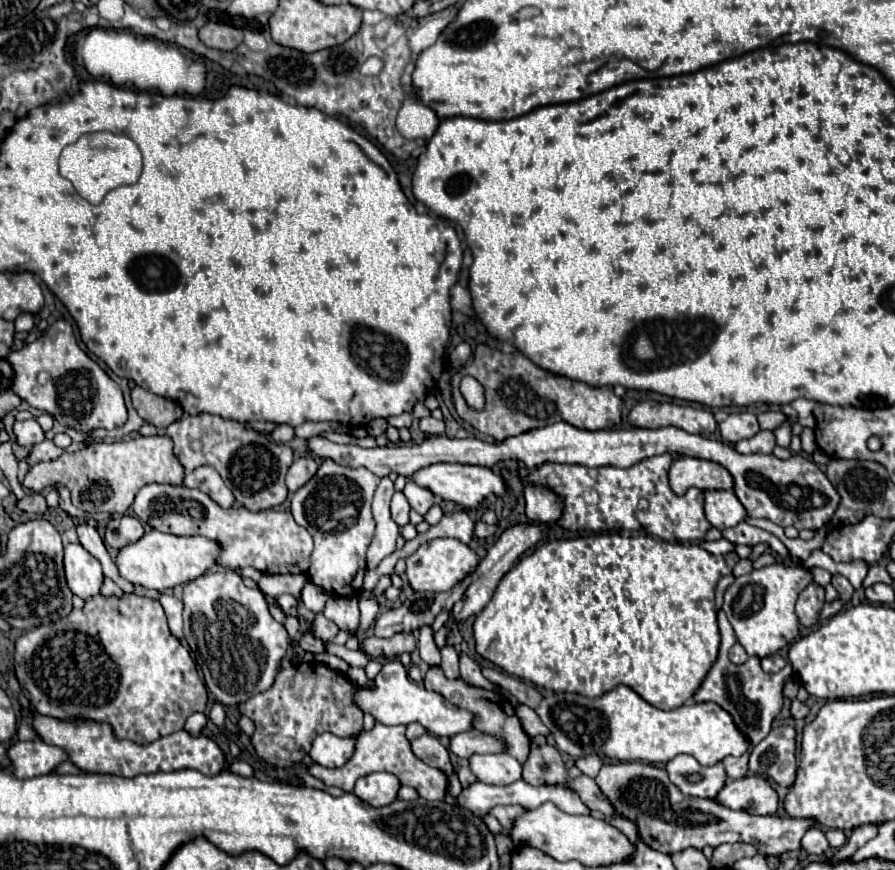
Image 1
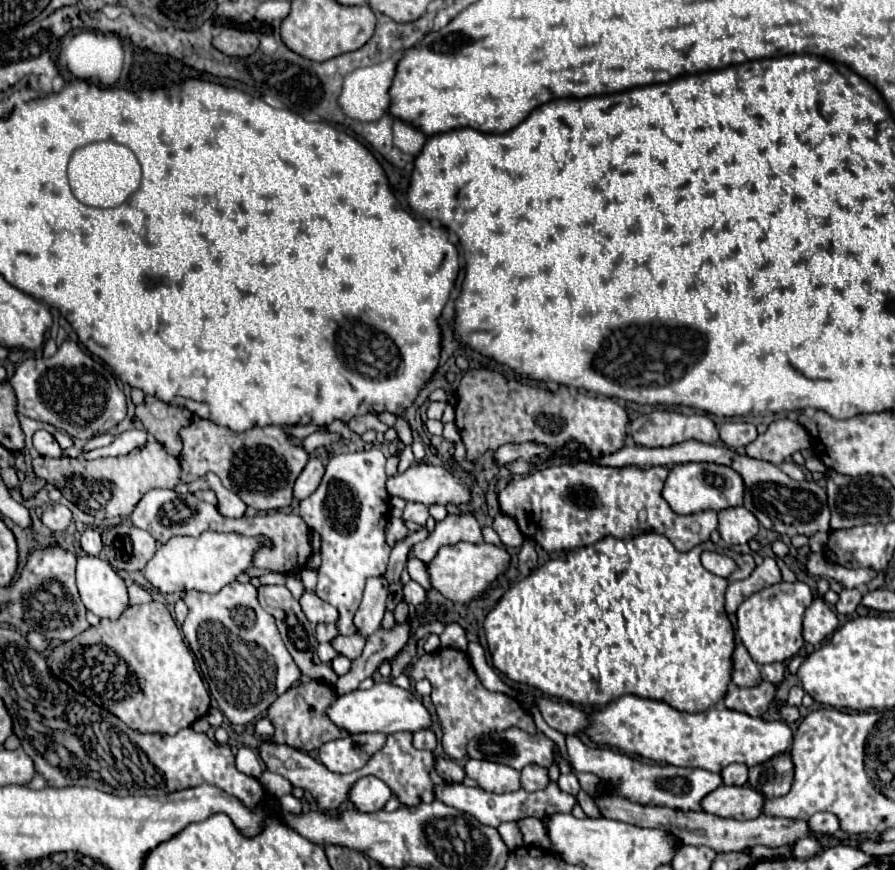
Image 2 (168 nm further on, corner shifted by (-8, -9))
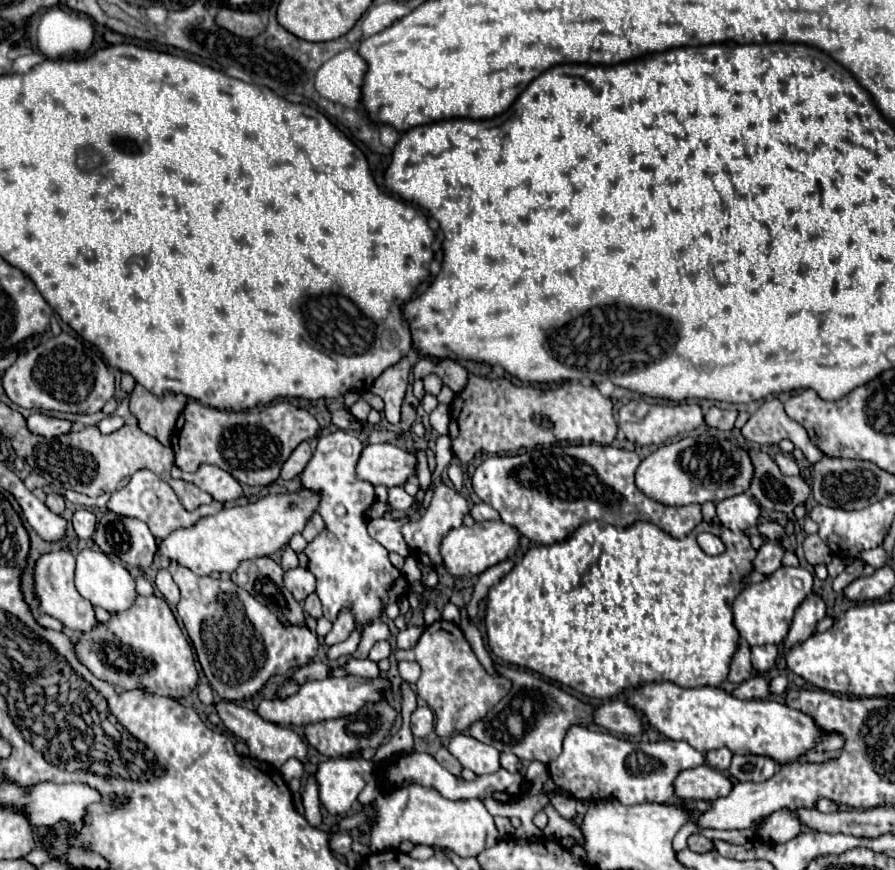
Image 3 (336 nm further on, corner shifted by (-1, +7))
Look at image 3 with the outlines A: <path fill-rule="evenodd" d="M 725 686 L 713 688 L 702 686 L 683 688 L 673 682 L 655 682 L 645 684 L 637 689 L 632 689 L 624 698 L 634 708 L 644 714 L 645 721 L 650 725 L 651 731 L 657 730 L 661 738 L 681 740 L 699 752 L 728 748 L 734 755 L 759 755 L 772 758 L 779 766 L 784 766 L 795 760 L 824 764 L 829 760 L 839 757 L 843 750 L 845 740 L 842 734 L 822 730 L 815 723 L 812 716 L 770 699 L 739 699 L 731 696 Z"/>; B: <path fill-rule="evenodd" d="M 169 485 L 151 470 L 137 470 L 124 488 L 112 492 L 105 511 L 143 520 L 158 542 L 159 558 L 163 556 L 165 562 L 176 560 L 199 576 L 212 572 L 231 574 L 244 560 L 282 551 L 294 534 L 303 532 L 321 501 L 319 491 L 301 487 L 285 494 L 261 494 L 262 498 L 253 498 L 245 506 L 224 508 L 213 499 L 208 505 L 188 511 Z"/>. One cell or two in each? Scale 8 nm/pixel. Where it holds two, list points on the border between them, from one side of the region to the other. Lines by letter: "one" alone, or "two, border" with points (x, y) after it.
A: one
B: two, border (223, 508), (212, 515), (202, 517), (190, 527), (181, 527), (171, 531), (158, 543)

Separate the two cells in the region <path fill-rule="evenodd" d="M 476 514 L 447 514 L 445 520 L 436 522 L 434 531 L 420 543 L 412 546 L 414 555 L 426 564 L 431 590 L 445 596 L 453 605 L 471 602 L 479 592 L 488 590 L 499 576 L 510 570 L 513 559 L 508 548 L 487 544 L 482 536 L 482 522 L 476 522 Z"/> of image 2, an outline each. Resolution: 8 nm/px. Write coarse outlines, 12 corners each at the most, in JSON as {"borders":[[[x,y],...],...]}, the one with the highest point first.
{"borders":[[[447,514],[427,538],[412,546],[427,565],[439,548],[485,542],[476,514]],[[471,542],[439,548],[431,590],[471,602],[510,570],[508,548]]]}

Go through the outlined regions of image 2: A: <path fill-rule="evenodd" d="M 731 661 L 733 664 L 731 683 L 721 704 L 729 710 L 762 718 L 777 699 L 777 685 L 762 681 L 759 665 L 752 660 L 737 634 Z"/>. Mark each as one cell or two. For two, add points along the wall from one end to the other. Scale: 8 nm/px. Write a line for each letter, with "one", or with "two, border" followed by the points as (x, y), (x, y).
A: two, border (761, 681), (743, 687), (731, 683)

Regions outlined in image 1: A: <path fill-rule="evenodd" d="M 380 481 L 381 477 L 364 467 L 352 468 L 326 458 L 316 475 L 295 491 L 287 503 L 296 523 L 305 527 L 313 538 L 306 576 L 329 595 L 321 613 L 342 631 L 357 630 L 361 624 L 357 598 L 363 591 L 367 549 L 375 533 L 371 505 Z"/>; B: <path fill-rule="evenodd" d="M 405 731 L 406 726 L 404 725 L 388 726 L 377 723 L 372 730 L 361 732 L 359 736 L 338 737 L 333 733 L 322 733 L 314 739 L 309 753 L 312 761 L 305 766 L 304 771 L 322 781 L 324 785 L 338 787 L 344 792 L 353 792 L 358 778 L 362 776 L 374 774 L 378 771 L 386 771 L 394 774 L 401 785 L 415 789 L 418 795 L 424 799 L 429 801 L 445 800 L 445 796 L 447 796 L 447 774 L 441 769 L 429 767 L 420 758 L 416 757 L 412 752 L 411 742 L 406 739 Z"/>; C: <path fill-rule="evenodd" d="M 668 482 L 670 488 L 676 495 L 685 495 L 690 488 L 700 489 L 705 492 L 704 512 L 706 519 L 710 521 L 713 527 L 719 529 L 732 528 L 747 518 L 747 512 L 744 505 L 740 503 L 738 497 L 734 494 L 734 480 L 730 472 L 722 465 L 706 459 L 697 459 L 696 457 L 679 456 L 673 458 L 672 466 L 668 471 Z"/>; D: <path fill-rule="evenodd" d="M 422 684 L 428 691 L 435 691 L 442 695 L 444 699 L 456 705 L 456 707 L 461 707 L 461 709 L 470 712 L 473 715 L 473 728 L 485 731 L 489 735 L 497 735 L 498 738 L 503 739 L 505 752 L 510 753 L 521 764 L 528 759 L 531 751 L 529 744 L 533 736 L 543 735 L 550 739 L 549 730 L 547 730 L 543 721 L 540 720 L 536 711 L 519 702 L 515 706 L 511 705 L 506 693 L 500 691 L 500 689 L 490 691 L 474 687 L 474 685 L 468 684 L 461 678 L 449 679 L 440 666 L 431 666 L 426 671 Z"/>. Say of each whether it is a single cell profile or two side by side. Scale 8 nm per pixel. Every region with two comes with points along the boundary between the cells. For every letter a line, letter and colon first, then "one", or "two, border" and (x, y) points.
A: two, border (329, 596), (338, 594), (346, 597), (357, 597)
B: two, border (357, 736), (352, 754), (340, 766), (329, 767), (314, 760), (312, 761)
C: two, border (732, 490), (718, 490), (704, 491)
D: two, border (515, 706), (515, 715), (524, 731), (531, 737)

